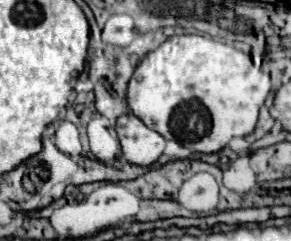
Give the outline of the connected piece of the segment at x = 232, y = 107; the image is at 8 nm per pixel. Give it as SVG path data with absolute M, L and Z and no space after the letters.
M176 35L150 51L136 67L128 85L128 107L146 127L164 139L174 139L190 151L218 153L232 137L244 137L254 131L258 111L270 93L270 77L252 63L252 57L232 45L204 35Z

